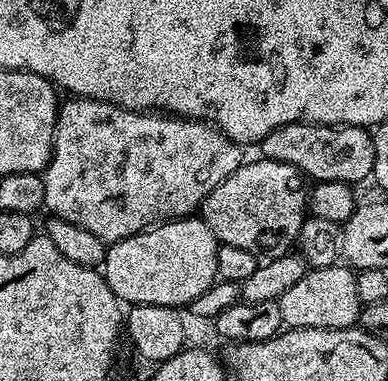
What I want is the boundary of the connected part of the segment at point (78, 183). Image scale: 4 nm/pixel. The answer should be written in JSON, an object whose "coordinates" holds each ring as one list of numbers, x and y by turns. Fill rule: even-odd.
{"coordinates":[[68,97,60,105,57,124,55,125,55,139,51,149,51,161,47,164,47,169,42,171,43,183,45,184,45,200,43,201,48,215,65,220,69,224,77,224,77,228,86,228,88,232,93,232,93,236,101,236,101,240,108,244,120,242,134,234,140,234,142,230,148,229,158,223,186,218,194,215,202,207,205,196,221,184,245,161,244,147,235,142,229,136,225,136,218,126,206,120,192,120,178,116,168,116,163,112,144,112,142,110,126,110,120,106,115,106,112,102,102,102,92,98]]}

